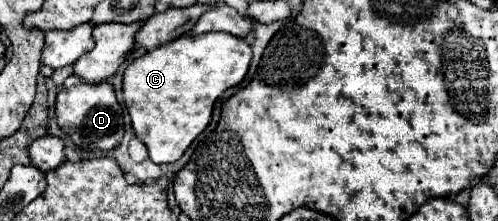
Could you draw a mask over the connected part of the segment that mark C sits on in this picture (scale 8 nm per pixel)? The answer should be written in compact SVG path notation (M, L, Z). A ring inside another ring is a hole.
M209 32L181 36L171 44L147 52L129 64L123 76L123 98L133 122L137 138L147 146L155 164L177 162L189 144L211 122L213 106L219 96L243 82L253 52L251 46L237 36L225 32Z

